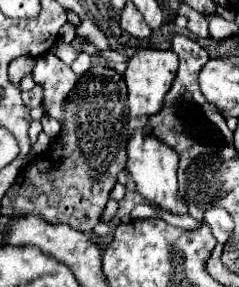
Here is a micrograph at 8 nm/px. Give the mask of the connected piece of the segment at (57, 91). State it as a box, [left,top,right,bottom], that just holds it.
[32,53,76,121]

